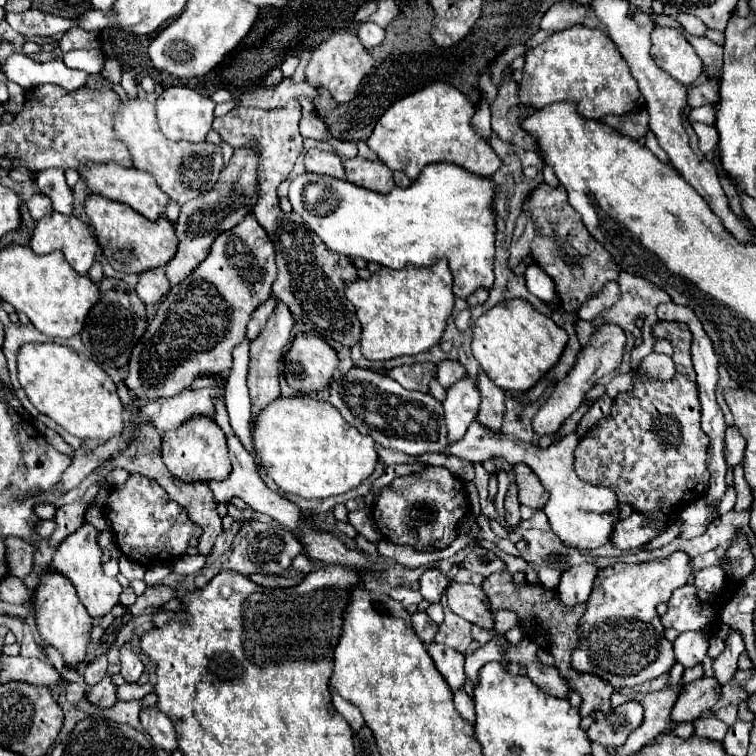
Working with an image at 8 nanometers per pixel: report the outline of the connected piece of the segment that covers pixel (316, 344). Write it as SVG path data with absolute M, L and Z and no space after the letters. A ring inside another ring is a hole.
M298 333L286 353L286 383L300 393L316 393L328 387L336 367L338 355L322 337Z

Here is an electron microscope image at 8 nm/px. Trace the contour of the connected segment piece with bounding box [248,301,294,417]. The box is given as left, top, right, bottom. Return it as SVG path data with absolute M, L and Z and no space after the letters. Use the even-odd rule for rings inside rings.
M278 303L272 315L268 317L266 325L262 327L258 339L250 343L250 371L248 371L248 389L250 389L250 401L252 401L252 417L258 415L264 407L268 407L272 401L280 397L280 387L278 387L278 359L282 357L284 345L290 341L290 331L294 327L294 317L292 311L288 309L286 303Z

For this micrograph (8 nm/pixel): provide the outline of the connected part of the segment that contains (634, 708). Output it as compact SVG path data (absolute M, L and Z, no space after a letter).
M626 701L620 707L612 707L602 721L590 725L588 735L604 747L620 747L626 737L642 725L642 715L644 709L638 701Z

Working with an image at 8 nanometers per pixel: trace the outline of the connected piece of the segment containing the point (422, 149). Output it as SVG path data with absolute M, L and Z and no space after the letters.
M430 83L416 93L398 99L376 123L370 139L366 141L380 159L392 169L406 173L412 181L428 163L454 163L480 177L492 177L502 161L494 149L482 141L470 127L474 105L450 83Z

